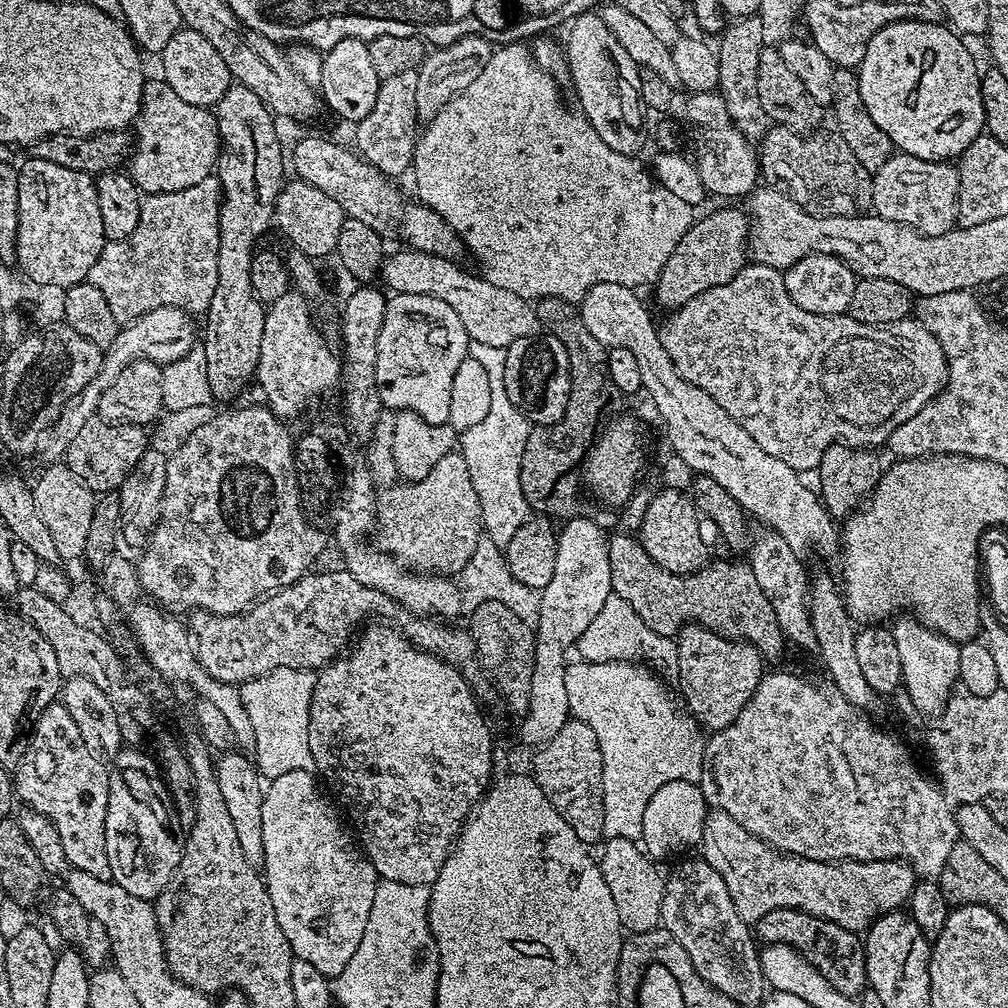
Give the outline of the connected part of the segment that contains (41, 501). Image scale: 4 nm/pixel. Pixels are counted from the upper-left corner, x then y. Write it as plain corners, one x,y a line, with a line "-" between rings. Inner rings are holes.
54,462
33,483
35,505
38,506
42,520
47,530
53,535
54,546
57,547
60,560
80,560
85,552
86,539
92,525
96,506
96,494
90,489
78,474
68,467
67,463

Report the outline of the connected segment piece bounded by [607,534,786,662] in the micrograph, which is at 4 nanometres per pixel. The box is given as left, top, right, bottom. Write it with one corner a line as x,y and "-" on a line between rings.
616,534
607,537
611,595
622,598
622,602
630,602
634,614
638,614
650,630
675,637
685,624
703,624
728,640
752,644
765,661
783,658
786,641
778,626
778,618
774,618
774,606
770,606
766,594
762,594
748,563
713,559
697,572
679,576
658,566
635,535
613,535

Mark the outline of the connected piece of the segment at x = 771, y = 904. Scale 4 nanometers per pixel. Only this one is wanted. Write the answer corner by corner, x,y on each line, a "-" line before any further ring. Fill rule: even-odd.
719,810
707,813
702,839
702,857
722,876
726,889
737,908
741,919
755,922
762,914
770,914
770,910
779,908
797,908
799,912
809,912
823,920
842,926
849,934
863,933
868,925
878,916
885,916
893,910
900,910
908,903
908,895
918,882
918,877
912,871
911,864
899,860
842,860
829,862
826,860
803,860
801,856
790,856
771,848
762,842
750,830
738,826
730,814

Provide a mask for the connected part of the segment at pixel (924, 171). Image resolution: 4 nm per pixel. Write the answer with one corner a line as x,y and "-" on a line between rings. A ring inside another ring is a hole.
893,154
872,177
872,208
875,215
910,226
923,236
941,236
957,227
959,189
960,174
951,163

